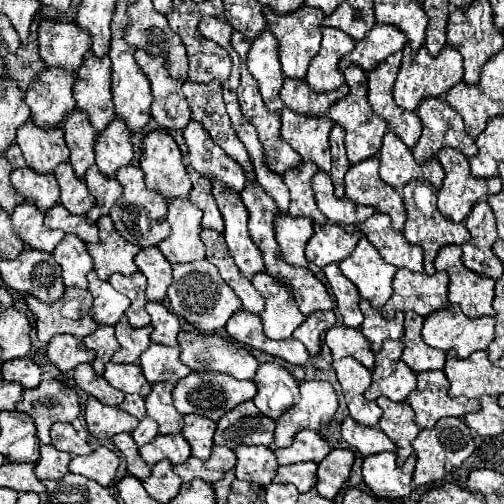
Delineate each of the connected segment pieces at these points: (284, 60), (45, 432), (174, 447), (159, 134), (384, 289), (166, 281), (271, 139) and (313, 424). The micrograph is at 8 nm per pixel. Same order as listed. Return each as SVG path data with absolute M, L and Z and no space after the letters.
M268 6L262 10L268 22L268 30L272 30L272 34L278 38L280 42L280 64L282 64L282 72L288 78L306 78L306 70L310 60L318 54L320 50L320 40L322 40L322 20L324 20L324 12L320 8L310 8L310 6L302 6L300 10L292 12L292 14L276 14L272 12Z
M42 380L40 386L24 390L18 412L32 416L40 444L50 444L50 428L56 422L72 422L80 414L80 402L74 388L58 380Z
M158 434L152 442L140 448L140 456L148 466L154 466L164 458L168 458L172 464L180 464L190 458L190 444L182 434L174 434L174 436Z
M162 130L144 136L140 168L144 170L146 186L164 198L186 198L192 188L178 144Z
M362 236L354 252L340 262L340 270L354 282L360 298L380 310L392 294L392 278L398 268L384 262L380 252Z
M156 246L142 248L134 258L138 270L148 278L146 298L148 300L164 300L168 286L172 284L172 266L162 256Z
M280 112L264 114L264 126L260 126L258 136L260 142L264 144L268 166L276 174L284 174L284 170L300 162L300 154L296 154L296 150L292 150L280 136Z
M300 382L300 400L276 420L274 444L290 446L296 430L320 430L338 408L338 398L328 382Z

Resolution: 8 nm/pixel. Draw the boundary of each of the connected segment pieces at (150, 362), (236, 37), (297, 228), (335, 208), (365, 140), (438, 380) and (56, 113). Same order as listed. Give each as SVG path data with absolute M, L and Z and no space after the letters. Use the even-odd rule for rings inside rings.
M150 344L140 356L140 366L148 382L172 382L190 374L190 368L180 362L180 348L166 348L162 344Z
M236 30L232 32L232 48L240 54L240 60L244 60L244 66L246 66L246 56L248 56L248 50L250 50L250 40L246 40L244 36L240 36Z
M278 212L274 218L276 240L282 250L282 258L292 266L308 266L304 256L306 242L312 238L312 220L310 218L292 218L290 214Z
M318 172L312 178L312 190L320 212L336 224L356 224L370 218L376 210L372 206L356 204L348 198L336 198L328 172Z
M348 66L344 70L346 76L346 84L350 86L350 94L342 100L338 100L336 104L332 104L332 108L328 110L328 116L340 124L346 130L346 138L344 138L344 146L346 146L346 156L352 164L366 160L368 156L376 156L382 144L382 138L386 134L386 122L384 118L376 116L368 104L368 80L366 80L366 72L360 66Z
M442 370L418 372L418 386L410 392L408 404L412 406L416 418L414 422L420 428L432 428L440 418L446 416L464 416L468 412L478 412L480 402L470 400L466 396L450 398L448 396L448 380Z
M46 68L30 82L26 104L32 110L32 120L40 128L62 126L64 118L76 108L72 86L74 74L64 68Z

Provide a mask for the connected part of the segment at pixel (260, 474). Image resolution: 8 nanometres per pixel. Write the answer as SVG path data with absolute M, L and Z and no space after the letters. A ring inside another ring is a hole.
M238 446L236 450L236 478L258 486L268 486L278 470L274 452L268 446Z

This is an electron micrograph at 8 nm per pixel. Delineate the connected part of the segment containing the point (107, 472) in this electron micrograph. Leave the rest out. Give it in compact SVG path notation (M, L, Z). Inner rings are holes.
M100 446L88 456L76 456L70 462L70 472L88 476L102 486L110 486L110 482L116 476L116 470L118 470L118 456L104 446Z

